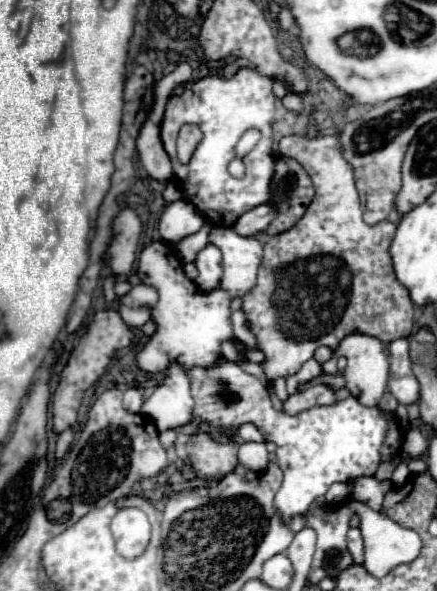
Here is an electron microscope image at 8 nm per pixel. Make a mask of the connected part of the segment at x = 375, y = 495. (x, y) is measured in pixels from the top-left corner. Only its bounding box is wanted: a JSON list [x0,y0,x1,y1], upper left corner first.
[352,477,392,509]

